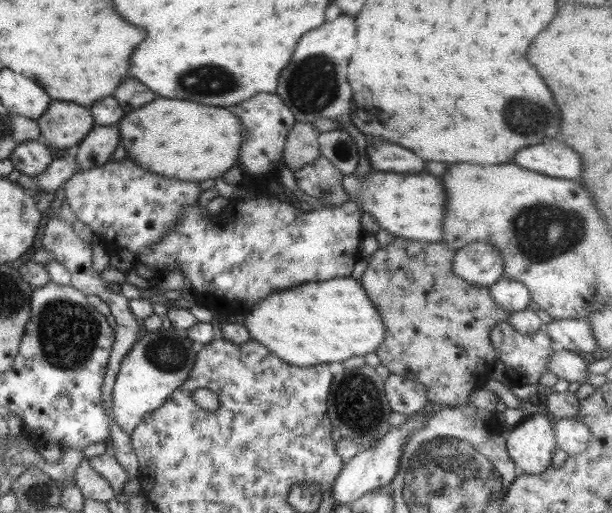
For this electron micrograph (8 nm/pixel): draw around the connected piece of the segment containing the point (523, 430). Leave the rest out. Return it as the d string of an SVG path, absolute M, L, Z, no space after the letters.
M542 412L531 414L510 429L505 448L520 473L538 475L550 466L557 450L552 422Z

